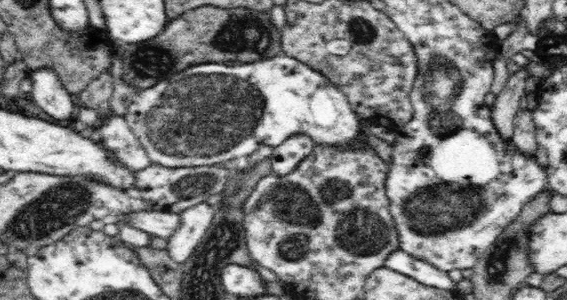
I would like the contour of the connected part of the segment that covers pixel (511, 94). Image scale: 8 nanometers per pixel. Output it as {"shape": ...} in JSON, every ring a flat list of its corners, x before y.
{"shape":[[526,67,510,75,505,89,496,95,495,106,491,107,491,120,505,141,512,141,514,118,520,111,521,95,525,91,526,81,531,75]]}

